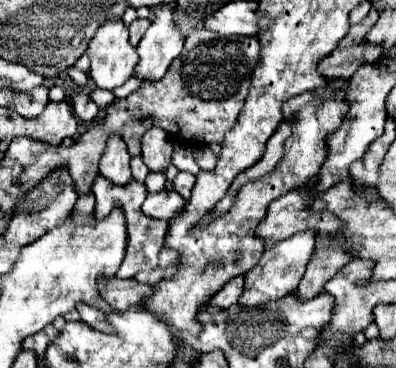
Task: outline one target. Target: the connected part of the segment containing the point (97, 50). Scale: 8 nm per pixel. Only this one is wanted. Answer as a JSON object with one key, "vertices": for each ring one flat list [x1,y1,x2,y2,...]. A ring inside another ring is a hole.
{"vertices":[[110,18,106,20,94,34,94,38,88,42,86,50,90,58,90,76,96,82,98,88,104,90,114,90,122,86,132,74,138,64,138,52,136,48,128,42,128,26,124,26,122,18]]}

